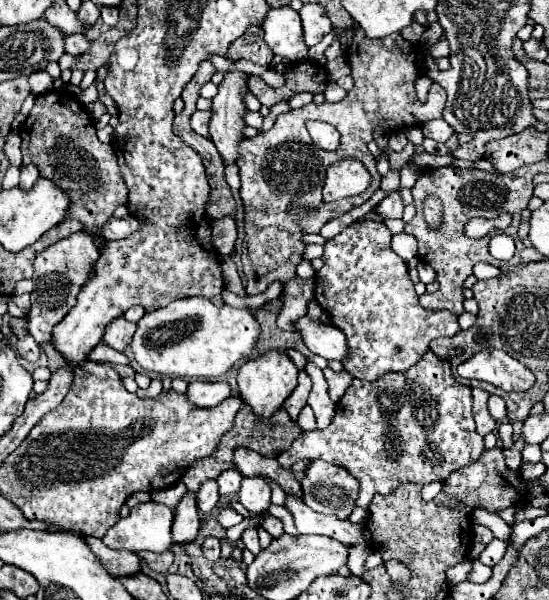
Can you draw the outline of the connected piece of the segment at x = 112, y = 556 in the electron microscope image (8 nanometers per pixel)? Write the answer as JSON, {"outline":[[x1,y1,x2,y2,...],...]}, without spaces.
{"outline":[[86,536,86,542,92,548,92,552,108,566,112,576,122,578,122,576,132,576,132,574,140,572,140,558,134,552,112,550,112,548,104,546,104,542,100,538,92,538,92,536]]}

